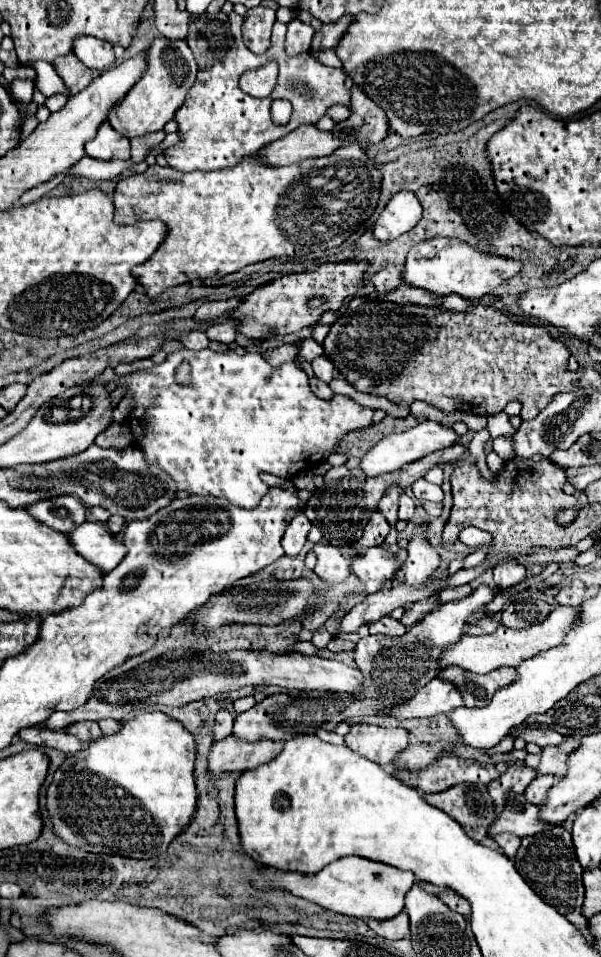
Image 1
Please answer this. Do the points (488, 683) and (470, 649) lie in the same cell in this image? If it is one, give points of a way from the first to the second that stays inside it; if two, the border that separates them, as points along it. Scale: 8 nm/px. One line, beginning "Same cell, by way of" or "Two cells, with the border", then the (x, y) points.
Two cells, with the border (438, 671), (456, 666), (467, 670), (467, 672), (483, 675), (495, 671), (497, 668), (516, 668)

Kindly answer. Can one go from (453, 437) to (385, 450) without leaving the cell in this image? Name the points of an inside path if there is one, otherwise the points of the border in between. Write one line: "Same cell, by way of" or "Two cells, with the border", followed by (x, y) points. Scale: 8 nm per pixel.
Same cell, by way of (419, 448)

